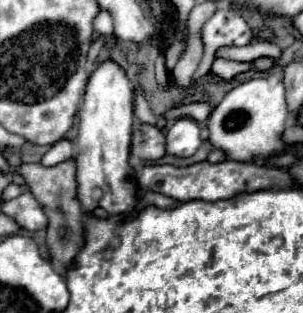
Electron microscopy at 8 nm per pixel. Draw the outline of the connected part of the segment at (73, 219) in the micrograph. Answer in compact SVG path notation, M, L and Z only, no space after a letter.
M67 159L59 165L45 167L45 165L21 165L19 173L25 177L33 197L43 207L45 215L49 217L47 227L47 249L51 259L61 263L63 269L69 269L77 253L85 245L85 217L81 211L81 203L77 199L77 179L75 179L75 159Z

